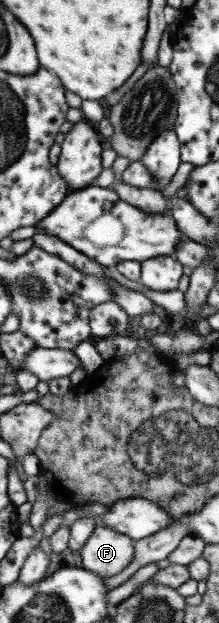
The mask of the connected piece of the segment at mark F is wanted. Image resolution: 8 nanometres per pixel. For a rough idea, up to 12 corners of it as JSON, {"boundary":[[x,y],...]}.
{"boundary":[[95,526],[79,554],[106,579],[132,562],[133,540]]}

